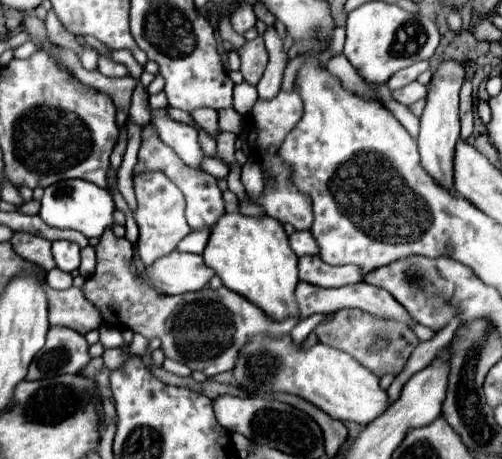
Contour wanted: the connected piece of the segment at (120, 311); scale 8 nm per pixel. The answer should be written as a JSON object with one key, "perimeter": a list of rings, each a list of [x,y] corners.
{"perimeter":[[[108,229],[96,245],[96,271],[82,287],[86,299],[102,311],[104,323],[142,331],[146,339],[158,337],[162,341],[160,349],[164,351],[166,359],[180,361],[192,371],[202,371],[206,377],[214,377],[222,371],[232,371],[242,347],[252,339],[252,335],[262,333],[268,337],[280,337],[288,335],[296,325],[286,321],[270,321],[254,303],[246,301],[226,287],[204,287],[200,291],[174,297],[158,295],[138,273],[132,255],[132,243],[126,237],[114,237],[114,233]]]}

